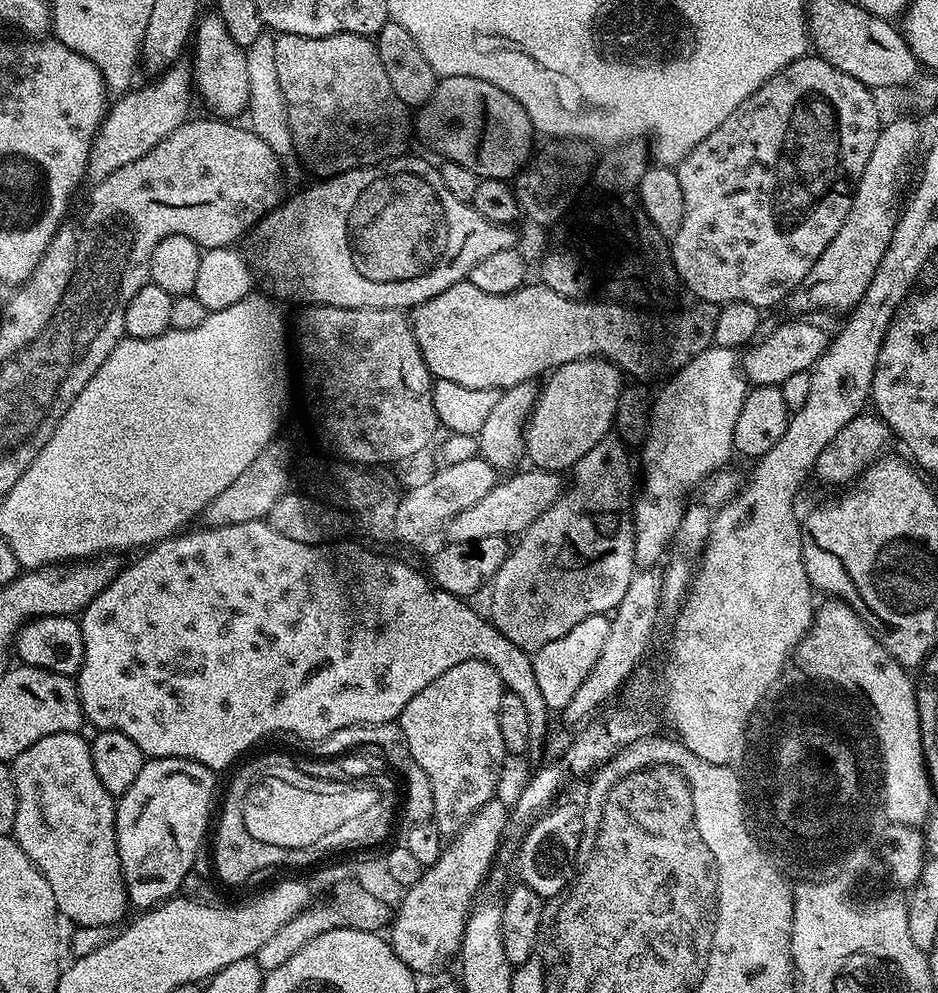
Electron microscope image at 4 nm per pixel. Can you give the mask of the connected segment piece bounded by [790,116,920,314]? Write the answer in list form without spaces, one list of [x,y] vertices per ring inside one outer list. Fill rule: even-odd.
[[[904,116],[901,120],[892,120],[880,129],[878,142],[874,142],[874,151],[870,153],[870,162],[866,162],[866,170],[862,170],[862,178],[858,182],[856,192],[852,195],[850,214],[846,214],[846,222],[842,222],[842,230],[834,234],[834,242],[822,250],[818,262],[802,278],[797,286],[790,304],[797,308],[800,314],[816,314],[819,308],[833,308],[834,311],[848,314],[866,294],[866,286],[874,278],[882,258],[886,254],[886,246],[890,246],[890,238],[896,229],[896,221],[902,211],[902,196],[900,200],[900,183],[904,180],[904,171],[912,160],[912,155],[920,148],[920,124],[910,117]]]

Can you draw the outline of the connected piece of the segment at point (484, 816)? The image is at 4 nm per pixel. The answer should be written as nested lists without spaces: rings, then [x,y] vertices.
[[[500,798],[486,802],[473,814],[463,832],[445,847],[438,862],[427,865],[422,878],[401,895],[404,897],[390,920],[390,943],[413,974],[436,972],[459,953],[468,914],[477,899],[476,891],[483,886],[504,840],[504,831],[509,828],[509,805],[504,805]]]

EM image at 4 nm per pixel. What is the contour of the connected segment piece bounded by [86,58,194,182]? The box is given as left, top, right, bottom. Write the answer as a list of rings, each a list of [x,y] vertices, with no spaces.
[[[184,58],[176,60],[153,80],[156,81],[145,88],[133,87],[127,94],[111,101],[108,111],[104,113],[104,121],[92,139],[86,173],[89,181],[105,180],[114,174],[114,170],[142,158],[142,154],[154,150],[162,138],[174,134],[174,130],[178,130],[178,126],[189,119],[188,106],[192,102],[192,96],[194,98],[191,63]]]

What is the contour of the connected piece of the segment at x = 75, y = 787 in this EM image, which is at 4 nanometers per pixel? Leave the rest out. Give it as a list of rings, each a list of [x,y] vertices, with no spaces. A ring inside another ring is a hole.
[[[80,732],[50,734],[50,738],[42,738],[38,742],[34,742],[34,746],[22,750],[22,754],[18,754],[18,758],[11,761],[10,767],[14,774],[14,786],[18,794],[18,818],[14,818],[12,836],[18,842],[18,846],[22,846],[22,850],[26,850],[26,858],[30,858],[30,862],[34,862],[34,866],[38,866],[38,870],[44,875],[46,882],[50,882],[50,890],[54,890],[56,911],[63,919],[65,916],[66,919],[73,920],[71,922],[73,925],[81,928],[116,926],[116,923],[123,918],[124,911],[129,911],[130,908],[128,891],[124,885],[124,875],[122,874],[122,866],[118,858],[118,842],[116,841],[117,801],[106,790],[106,786],[102,786],[102,782],[98,782],[98,774],[94,774],[91,743],[87,739],[83,740],[82,737],[83,735]]]

